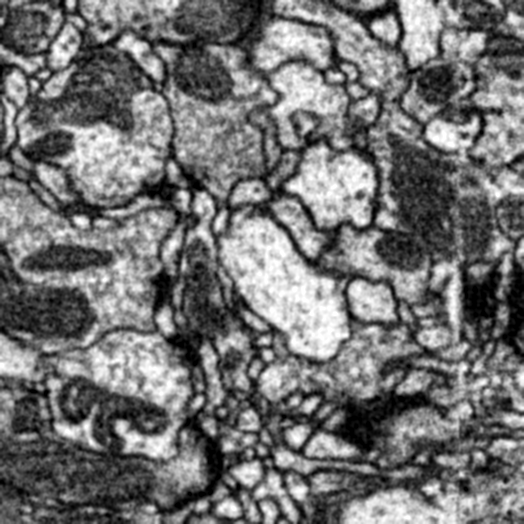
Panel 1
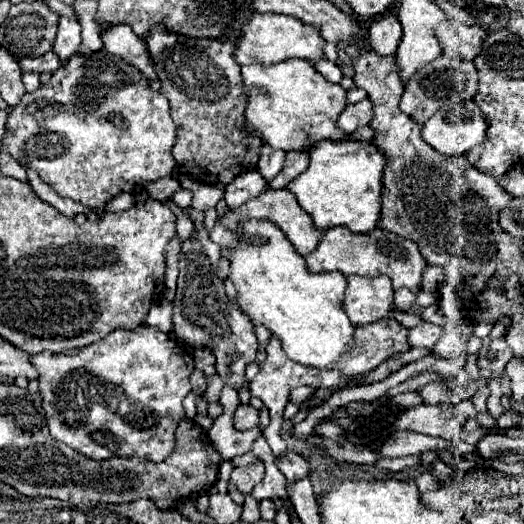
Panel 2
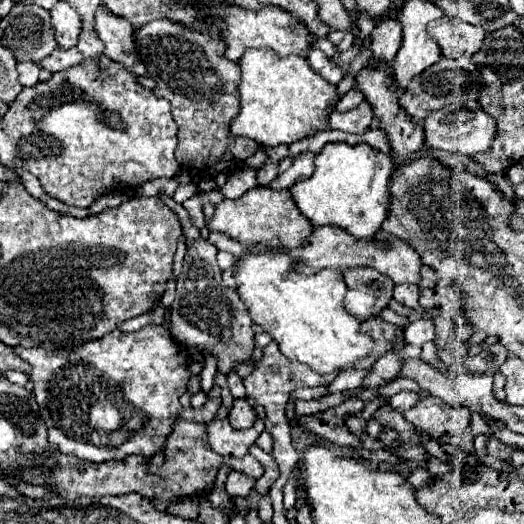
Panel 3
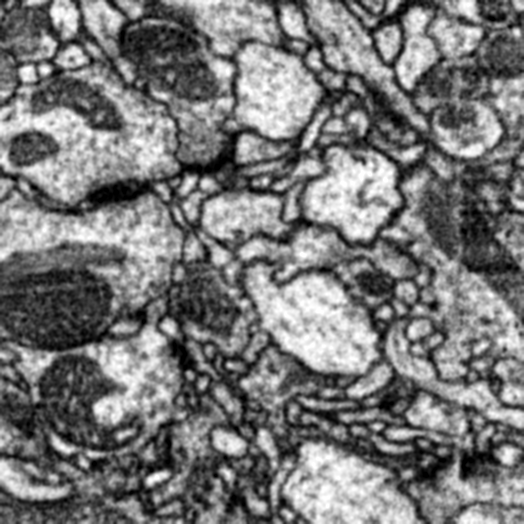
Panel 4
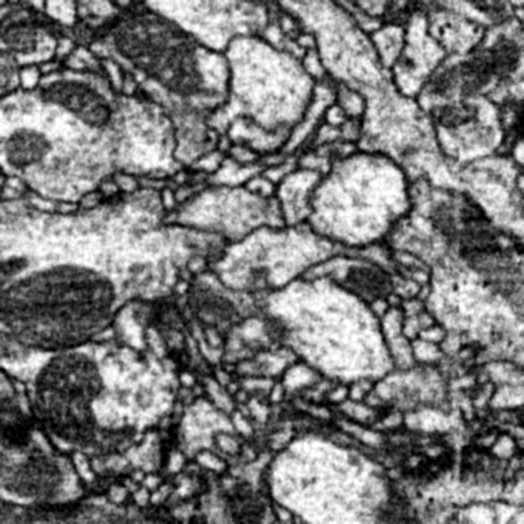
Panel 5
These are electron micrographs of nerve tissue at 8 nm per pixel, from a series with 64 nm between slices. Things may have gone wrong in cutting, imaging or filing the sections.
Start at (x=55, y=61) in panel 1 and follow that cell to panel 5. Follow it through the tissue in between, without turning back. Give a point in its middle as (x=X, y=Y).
(x=60, y=7)

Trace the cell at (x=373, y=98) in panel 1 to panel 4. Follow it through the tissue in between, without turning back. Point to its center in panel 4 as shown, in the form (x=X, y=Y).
(x=356, y=124)

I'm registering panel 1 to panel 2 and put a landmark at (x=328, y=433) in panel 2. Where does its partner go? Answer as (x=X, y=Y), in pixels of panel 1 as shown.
(x=328, y=433)

